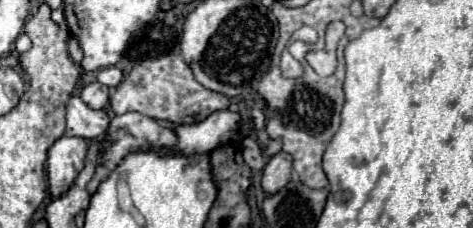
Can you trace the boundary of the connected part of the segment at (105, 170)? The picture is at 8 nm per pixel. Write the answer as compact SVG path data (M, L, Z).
M141 113L117 115L117 117L111 121L111 125L109 125L107 135L109 135L115 143L113 143L111 149L105 151L105 157L103 157L103 161L97 165L93 179L87 183L87 191L89 191L91 195L97 191L99 183L103 183L103 181L113 173L113 169L115 169L127 155L139 153L139 151L149 151L149 149L165 149L165 151L171 151L171 149L175 149L175 145L177 145L177 143L175 143L175 137L177 137L177 135L175 135L171 129L161 127L157 121L153 121L153 119L149 119L149 117L141 115Z

